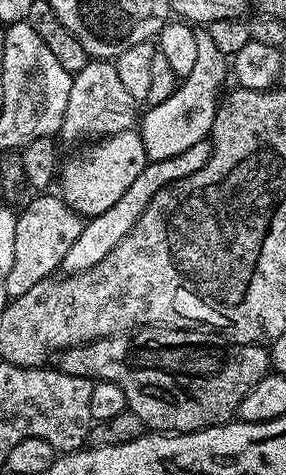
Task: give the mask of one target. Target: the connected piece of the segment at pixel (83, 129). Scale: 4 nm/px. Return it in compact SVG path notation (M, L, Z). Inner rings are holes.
M88 59L85 70L72 75L69 106L65 106L61 136L67 140L90 141L92 138L115 136L118 132L130 132L137 124L135 108L137 102L133 94L125 90L114 63L109 60Z

